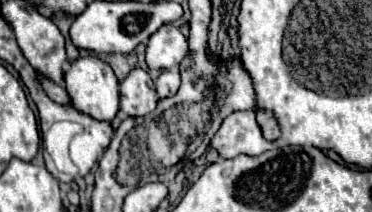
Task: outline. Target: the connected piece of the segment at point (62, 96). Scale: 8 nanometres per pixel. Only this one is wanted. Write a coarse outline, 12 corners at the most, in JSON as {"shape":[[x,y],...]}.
{"shape":[[40,76],[46,94],[62,106],[72,106],[64,86]]}

